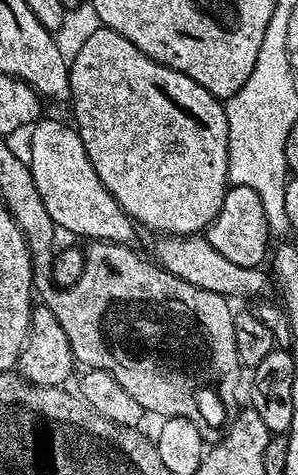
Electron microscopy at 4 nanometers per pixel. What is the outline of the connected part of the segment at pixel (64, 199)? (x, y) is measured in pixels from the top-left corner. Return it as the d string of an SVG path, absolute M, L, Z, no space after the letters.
M42 118L29 129L30 156L28 165L32 178L35 180L36 190L40 192L44 207L51 215L52 222L64 233L71 232L74 236L87 236L90 240L106 240L107 245L130 244L133 241L135 221L116 202L116 198L100 182L100 174L92 166L88 154L84 150L84 142L80 138L77 127L73 123L65 124L62 120L46 120Z

